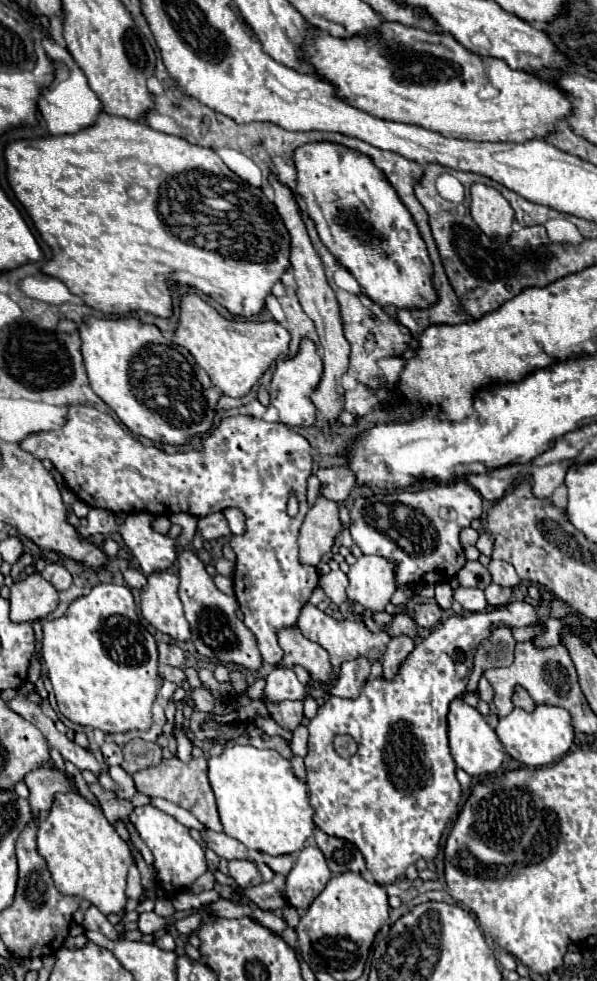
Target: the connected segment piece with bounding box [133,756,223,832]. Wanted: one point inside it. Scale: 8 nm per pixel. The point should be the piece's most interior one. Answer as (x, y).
(184, 783)

